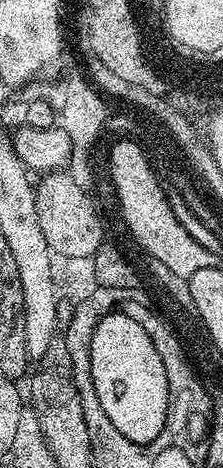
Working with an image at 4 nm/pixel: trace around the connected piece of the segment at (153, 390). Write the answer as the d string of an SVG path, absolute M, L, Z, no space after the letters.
M110 312L97 323L92 337L92 382L99 412L104 412L101 414L111 425L118 427L118 431L126 435L126 439L139 445L158 439L158 435L164 431L164 420L168 414L166 367L162 367L162 359L158 359L158 351L154 351L150 335L146 335L137 318L126 319Z

